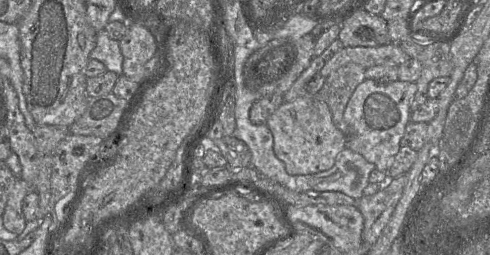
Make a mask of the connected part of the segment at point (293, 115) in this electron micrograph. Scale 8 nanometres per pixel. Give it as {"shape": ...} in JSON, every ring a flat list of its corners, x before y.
{"shape":[[314,96,284,102,267,120,274,139,274,153,290,175,308,175,329,170,346,147,346,136,335,126,328,105]]}

